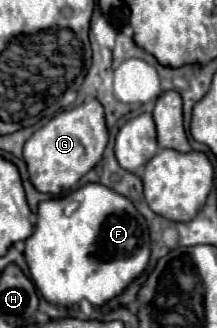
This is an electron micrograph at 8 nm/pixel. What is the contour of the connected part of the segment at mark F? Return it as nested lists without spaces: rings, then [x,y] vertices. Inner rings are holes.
[[[84,184],[66,196],[40,202],[36,216],[38,222],[34,234],[26,240],[24,256],[36,288],[50,304],[78,306],[82,300],[88,300],[92,306],[100,308],[114,296],[120,296],[136,278],[148,270],[152,240],[144,216],[128,198],[120,196],[104,184]]]

